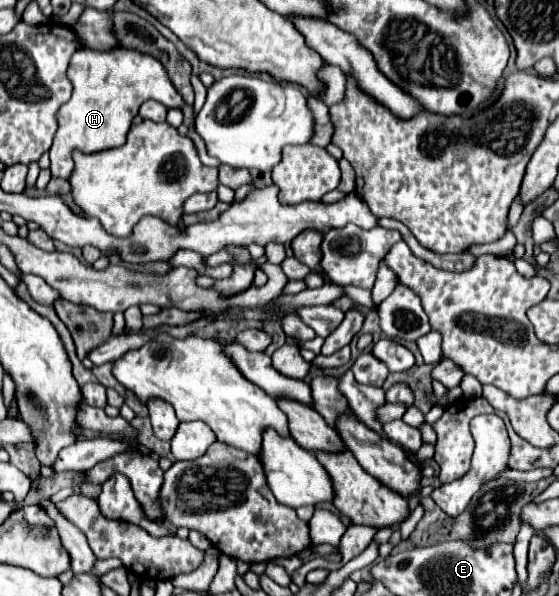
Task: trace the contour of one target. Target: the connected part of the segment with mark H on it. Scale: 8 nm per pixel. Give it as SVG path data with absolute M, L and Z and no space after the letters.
M85 48L73 54L67 74L73 82L73 96L61 108L59 130L49 150L51 176L55 178L69 180L73 172L73 150L93 154L123 146L127 142L127 132L139 112L139 106L147 100L157 100L167 108L181 108L185 114L185 126L193 130L193 108L185 106L177 90L169 86L169 78L165 78L165 68L161 66L161 62L149 58L147 54L137 54L135 50L127 48L117 48L111 52Z

